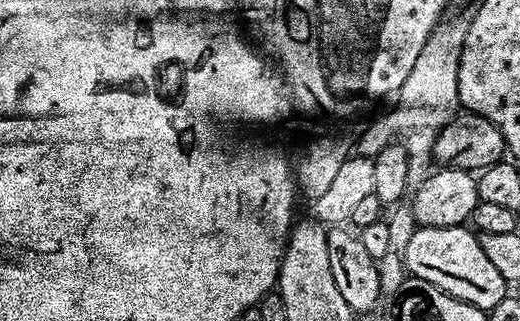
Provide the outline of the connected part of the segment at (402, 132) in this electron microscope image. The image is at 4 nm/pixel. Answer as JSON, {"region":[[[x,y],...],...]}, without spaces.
{"region":[[[464,20],[445,22],[439,23],[425,42],[415,67],[397,92],[398,102],[394,109],[372,121],[354,142],[355,155],[366,160],[372,160],[394,141],[402,145],[409,158],[409,178],[414,184],[427,177],[426,168],[432,162],[435,138],[457,117],[461,105],[458,90],[459,60],[469,23]]]}

